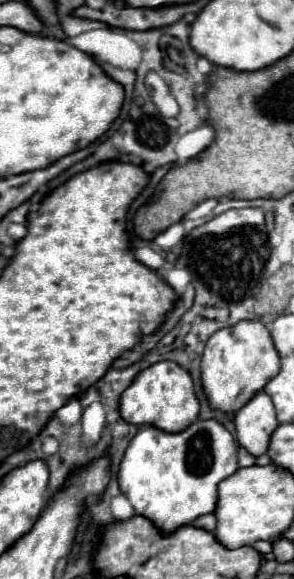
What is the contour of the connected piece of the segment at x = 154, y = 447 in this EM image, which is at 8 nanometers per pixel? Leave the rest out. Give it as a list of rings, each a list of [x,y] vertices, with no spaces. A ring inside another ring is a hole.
[[[214,418],[196,420],[182,432],[164,432],[156,426],[144,426],[128,444],[118,470],[118,484],[122,494],[130,500],[136,514],[152,518],[160,532],[170,534],[172,530],[190,524],[202,514],[210,514],[218,500],[218,482],[238,470],[238,444],[234,436]]]

